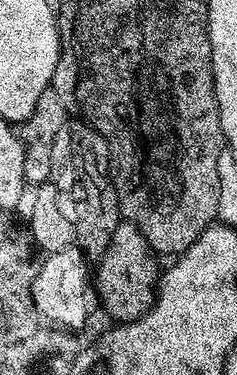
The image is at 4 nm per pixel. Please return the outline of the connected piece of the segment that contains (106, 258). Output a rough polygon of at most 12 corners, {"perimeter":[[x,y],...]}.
{"perimeter":[[121,221],[94,270],[102,310],[135,322],[153,306],[157,255]]}

